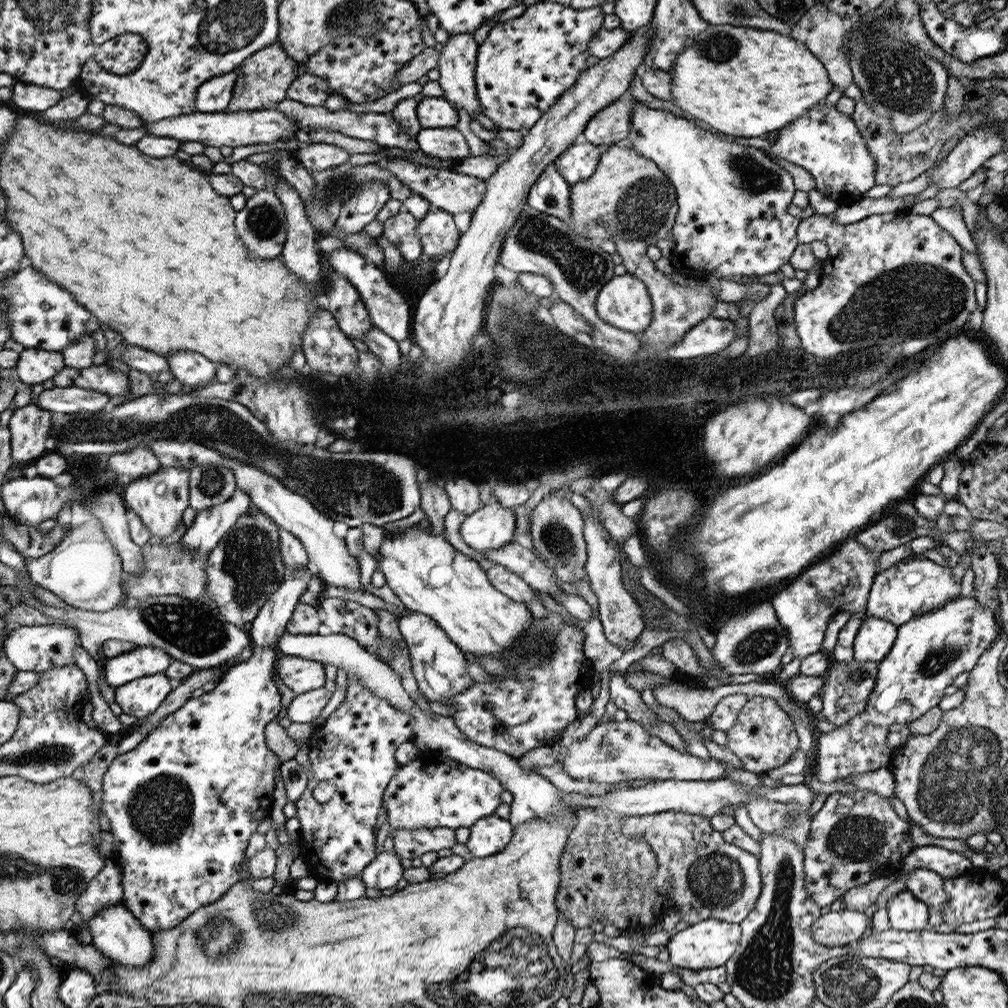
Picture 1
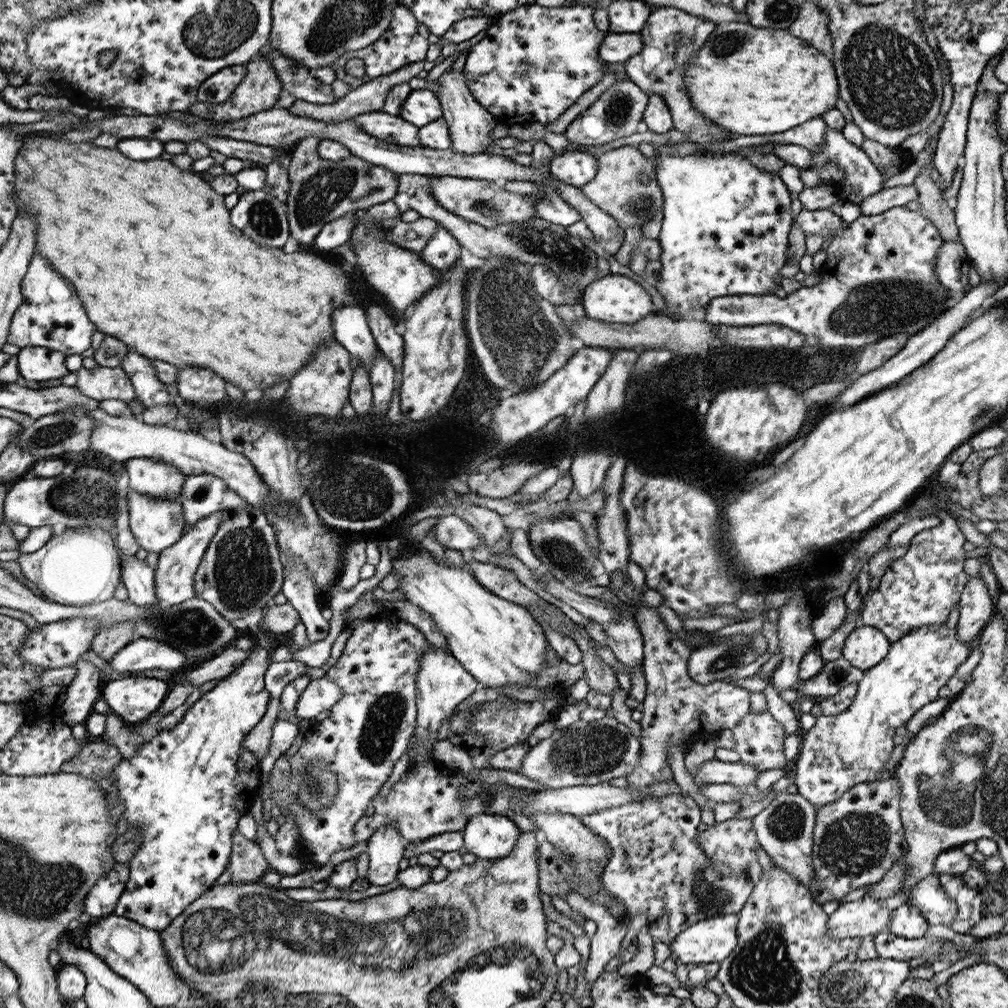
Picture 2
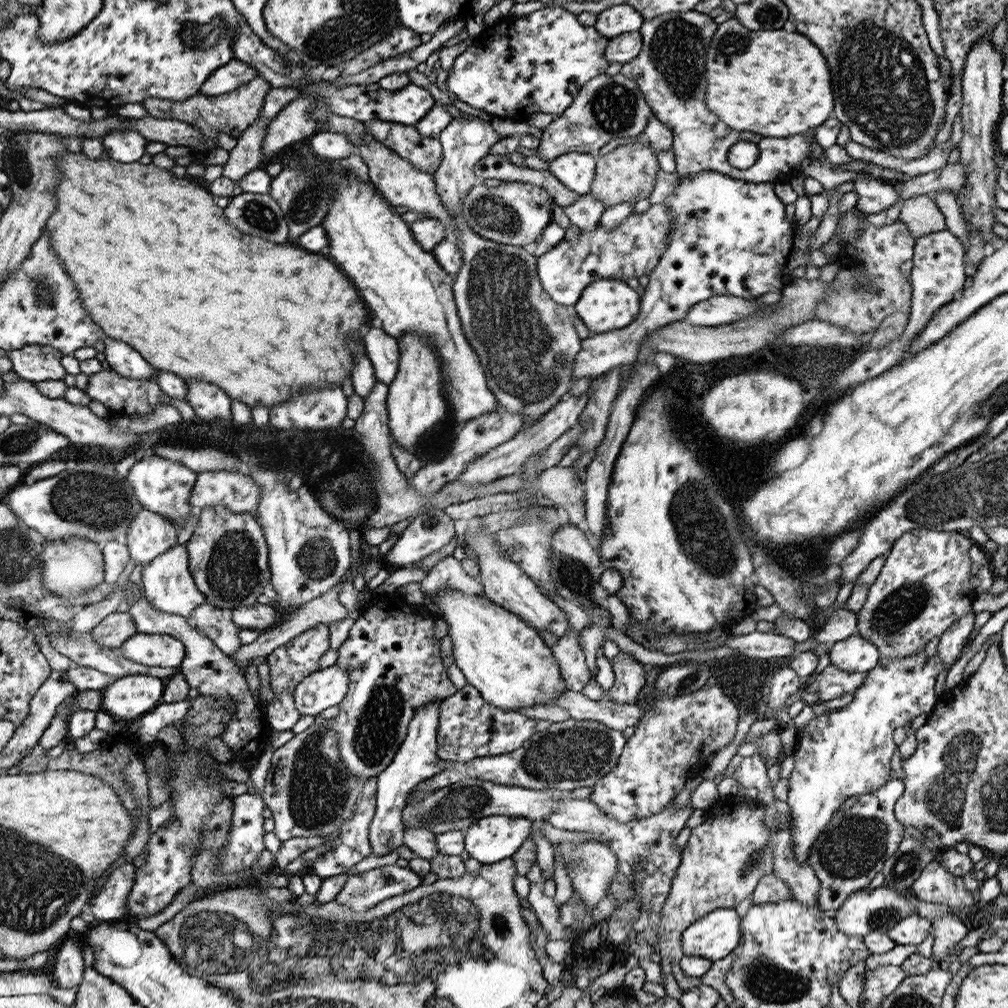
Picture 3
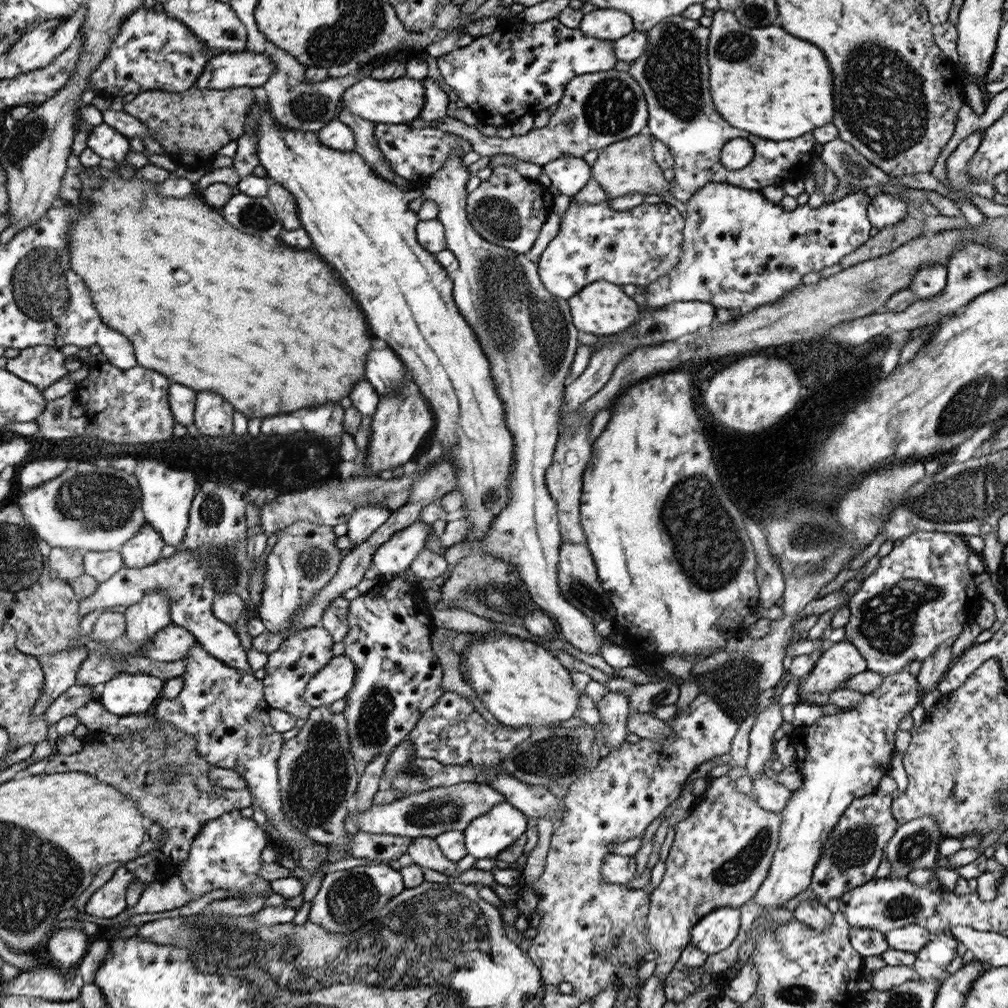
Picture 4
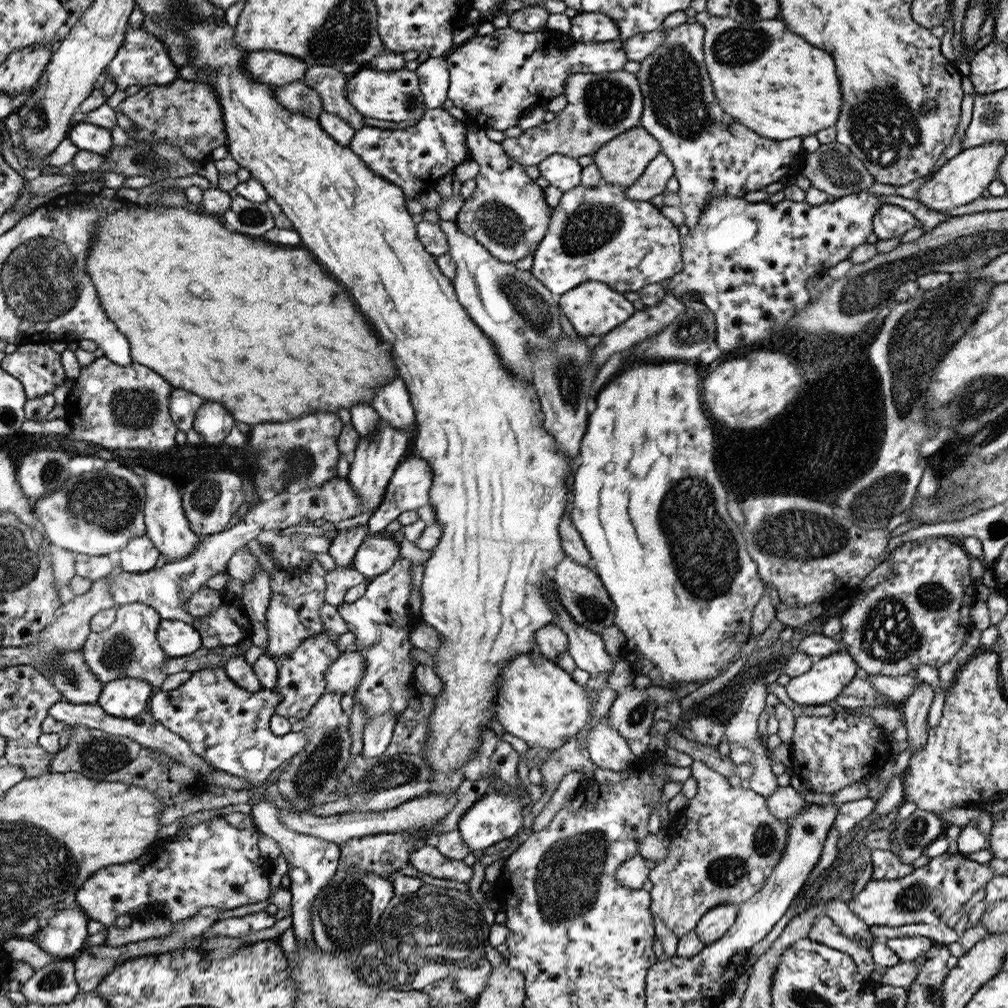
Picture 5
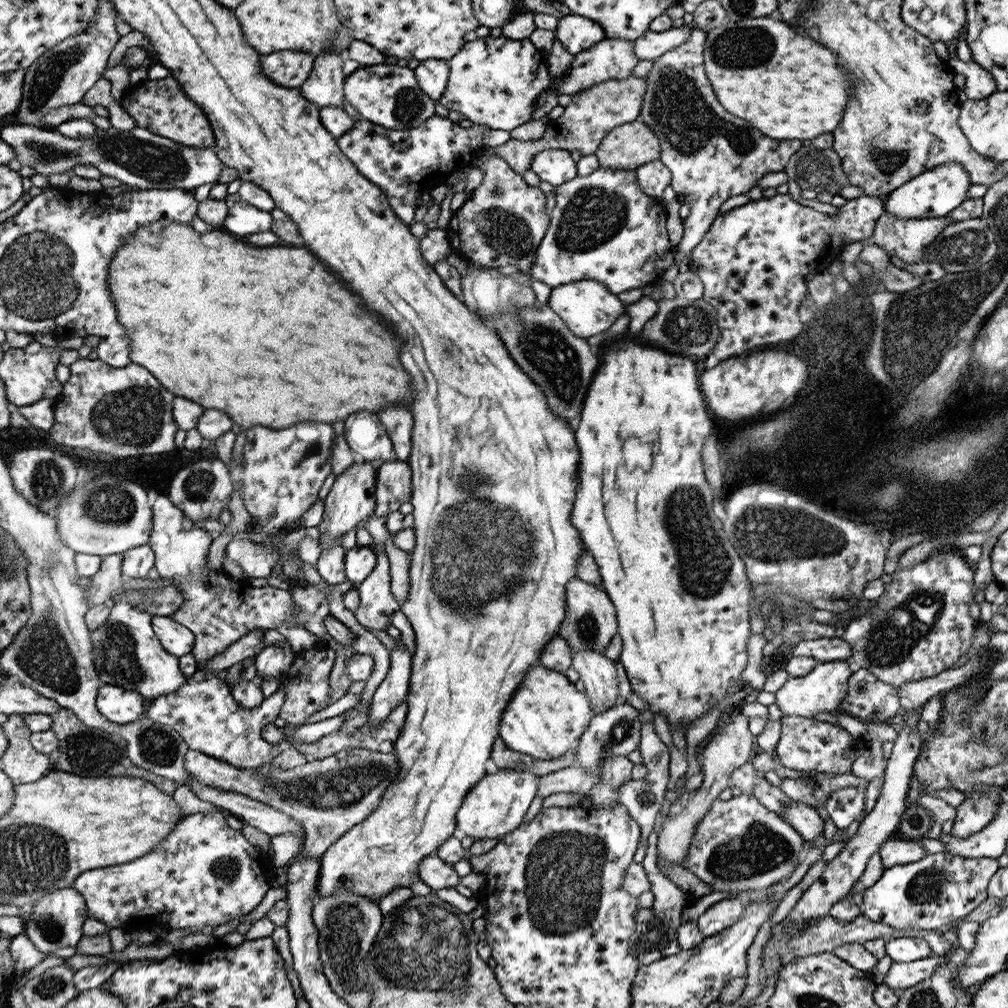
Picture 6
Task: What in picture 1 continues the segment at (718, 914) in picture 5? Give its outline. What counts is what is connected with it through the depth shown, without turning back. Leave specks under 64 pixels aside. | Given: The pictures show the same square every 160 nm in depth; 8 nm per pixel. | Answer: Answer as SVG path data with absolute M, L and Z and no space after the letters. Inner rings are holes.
M716 919L697 922L694 926L687 927L669 939L665 945L670 957L668 962L678 968L694 970L725 966L728 960L732 958L736 947L739 946L740 937L741 928L739 924Z

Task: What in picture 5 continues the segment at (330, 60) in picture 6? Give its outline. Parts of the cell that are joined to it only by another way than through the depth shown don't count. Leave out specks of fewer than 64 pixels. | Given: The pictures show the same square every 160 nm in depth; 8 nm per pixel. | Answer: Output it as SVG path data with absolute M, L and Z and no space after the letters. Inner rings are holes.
M309 66L305 73L304 83L318 91L322 97L324 110L336 114L348 122L356 131L366 128L364 116L352 106L346 96L347 82L350 77L334 66Z

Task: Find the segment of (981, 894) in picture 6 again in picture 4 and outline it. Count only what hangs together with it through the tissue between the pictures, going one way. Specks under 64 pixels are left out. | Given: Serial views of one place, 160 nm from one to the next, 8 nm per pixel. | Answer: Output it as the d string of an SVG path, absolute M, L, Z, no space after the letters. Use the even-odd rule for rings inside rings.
M874 877L873 880L862 883L862 886L845 892L839 898L839 911L844 913L850 926L887 933L908 924L923 924L927 918L934 916L934 912L944 900L945 891L945 886L936 879L924 886L918 886L908 879Z

